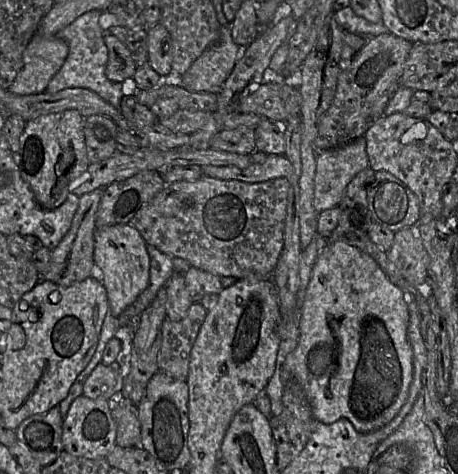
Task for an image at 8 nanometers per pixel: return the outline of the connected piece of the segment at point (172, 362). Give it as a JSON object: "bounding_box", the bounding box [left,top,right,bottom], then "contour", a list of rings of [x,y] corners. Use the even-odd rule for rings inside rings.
{"bounding_box":[157,302,206,381],"contour":[[[194,302],[183,319],[163,321],[157,358],[159,370],[176,380],[186,381],[191,349],[206,315],[203,305]]]}

